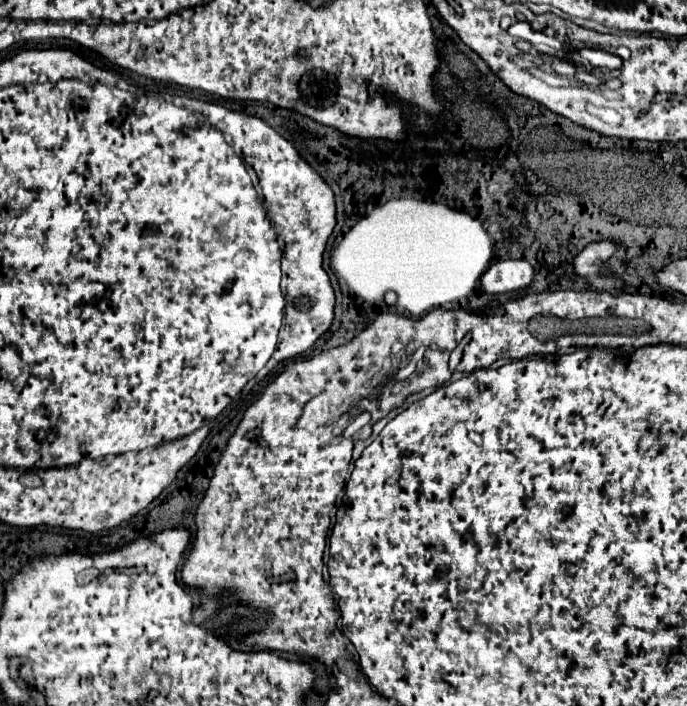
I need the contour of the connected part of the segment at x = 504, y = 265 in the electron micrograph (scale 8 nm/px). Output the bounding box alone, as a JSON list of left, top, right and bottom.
[480,260,534,294]

